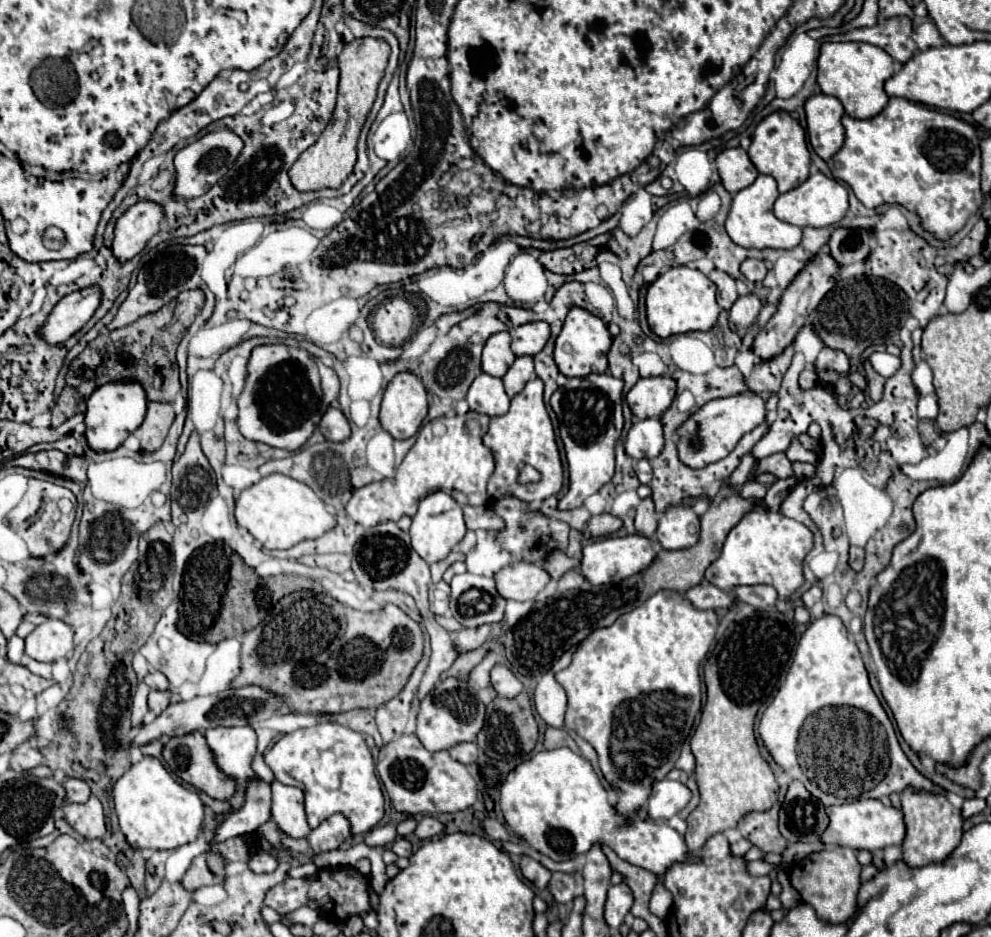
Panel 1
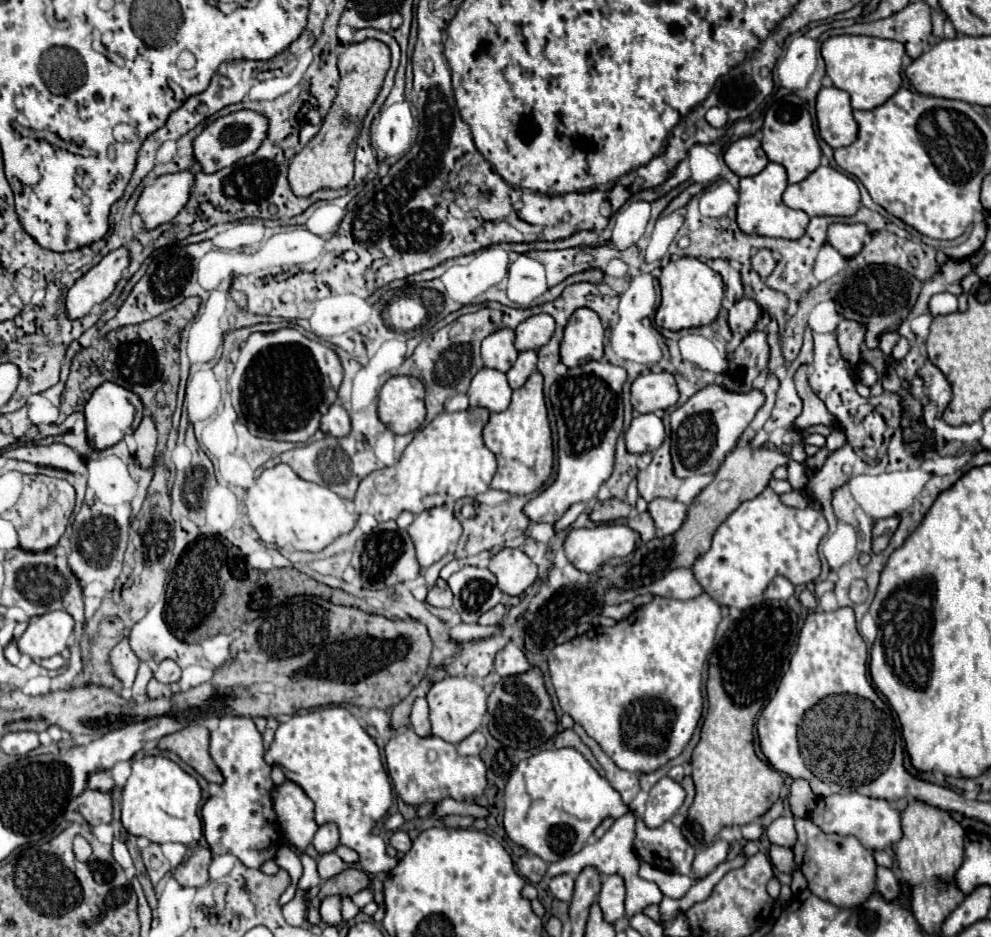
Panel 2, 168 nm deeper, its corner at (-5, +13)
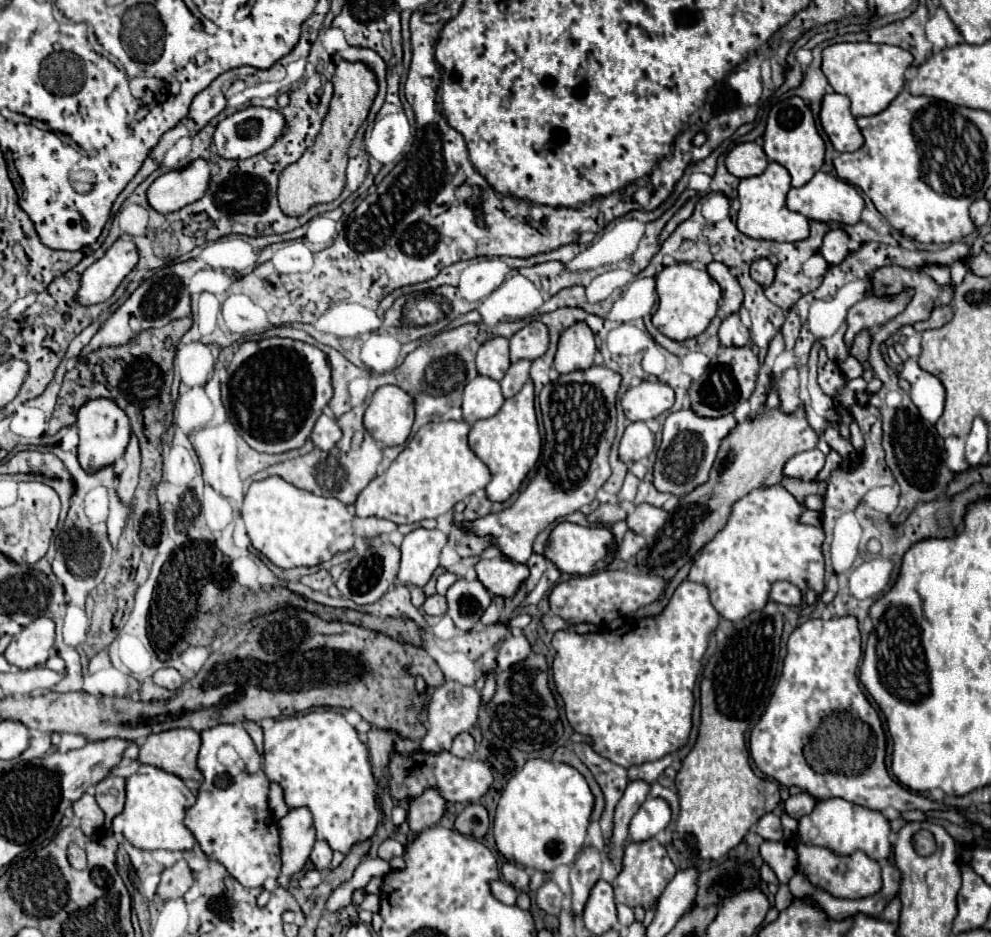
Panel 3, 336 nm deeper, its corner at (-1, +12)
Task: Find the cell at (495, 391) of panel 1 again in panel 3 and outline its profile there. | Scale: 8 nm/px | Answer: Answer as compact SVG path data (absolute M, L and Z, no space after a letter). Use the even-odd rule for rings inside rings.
M477 375L473 381L465 385L463 393L463 419L473 425L479 419L493 417L501 405L503 405L503 395L501 395L501 385L499 381Z

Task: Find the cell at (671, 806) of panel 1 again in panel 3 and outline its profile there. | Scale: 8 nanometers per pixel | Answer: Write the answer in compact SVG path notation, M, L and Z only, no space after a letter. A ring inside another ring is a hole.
M647 797L631 819L629 839L645 841L663 831L671 821L671 807L663 797Z

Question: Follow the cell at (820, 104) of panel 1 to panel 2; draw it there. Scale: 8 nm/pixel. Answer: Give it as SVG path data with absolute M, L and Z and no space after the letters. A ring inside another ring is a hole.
M831 86L821 88L817 96L817 126L821 138L835 150L857 140L857 122L849 94Z

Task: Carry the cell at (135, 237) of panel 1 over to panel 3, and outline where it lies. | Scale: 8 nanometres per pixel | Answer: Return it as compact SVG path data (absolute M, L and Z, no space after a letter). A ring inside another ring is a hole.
M197 159L179 171L169 171L157 177L147 189L147 201L161 215L179 211L203 197L209 177L209 163Z

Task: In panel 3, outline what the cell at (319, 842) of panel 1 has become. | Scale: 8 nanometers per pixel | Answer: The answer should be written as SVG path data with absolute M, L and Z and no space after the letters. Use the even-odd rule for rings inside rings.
M315 841L309 859L313 861L315 869L325 871L325 869L329 867L329 863L331 863L331 855L333 855L333 851L331 851L331 847L327 845L327 841Z

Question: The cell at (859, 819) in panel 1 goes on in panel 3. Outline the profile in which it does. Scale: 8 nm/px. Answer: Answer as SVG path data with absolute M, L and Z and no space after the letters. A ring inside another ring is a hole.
M829 797L829 799L817 801L815 809L809 815L803 815L799 819L797 839L811 843L811 845L827 845L831 851L839 855L847 855L847 853L861 849L863 853L867 853L867 857L881 861L891 855L889 833L891 833L889 821L883 817L881 811L855 805L841 797Z

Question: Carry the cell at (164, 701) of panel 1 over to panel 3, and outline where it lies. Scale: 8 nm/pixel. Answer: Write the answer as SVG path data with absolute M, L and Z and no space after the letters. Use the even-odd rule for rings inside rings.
M151 679L143 681L139 693L141 693L141 699L143 699L143 701L153 701L153 699L165 699L165 697L169 697L169 691L157 687Z

